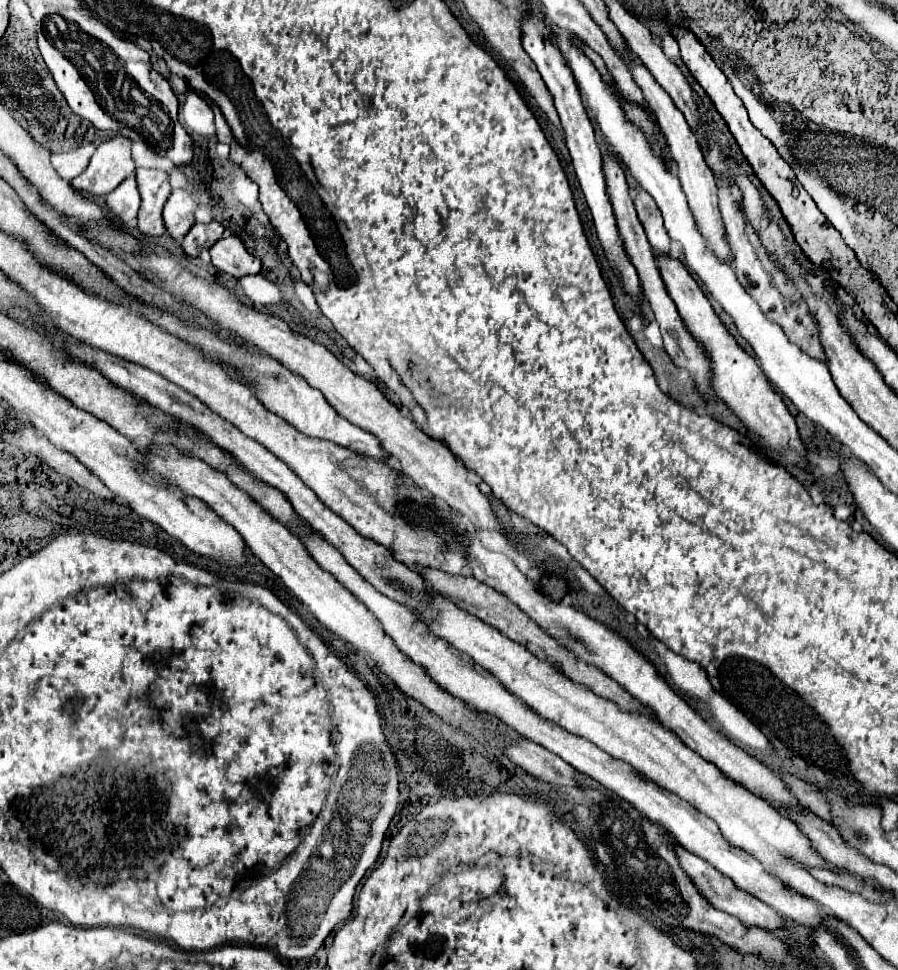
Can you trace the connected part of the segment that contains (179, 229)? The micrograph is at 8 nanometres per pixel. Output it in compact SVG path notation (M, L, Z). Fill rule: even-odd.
M172 190L166 206L164 206L164 224L174 240L182 240L186 232L194 224L194 208L196 202L184 190Z

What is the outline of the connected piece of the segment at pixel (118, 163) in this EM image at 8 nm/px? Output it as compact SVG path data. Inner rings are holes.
M110 138L102 142L90 158L88 168L72 180L72 186L78 192L92 196L110 194L124 178L134 172L134 162L130 158L130 140Z

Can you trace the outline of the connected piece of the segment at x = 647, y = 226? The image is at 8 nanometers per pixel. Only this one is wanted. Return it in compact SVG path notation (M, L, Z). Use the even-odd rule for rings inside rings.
M634 190L632 198L634 198L638 218L644 226L644 230L646 230L646 236L648 236L648 242L650 242L654 254L656 256L666 256L670 252L670 238L664 230L662 214L660 214L656 202L644 190Z

